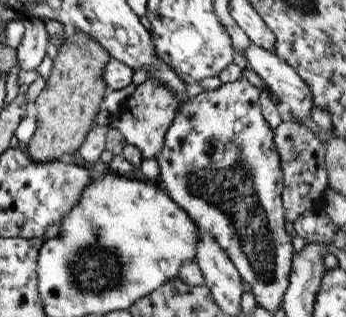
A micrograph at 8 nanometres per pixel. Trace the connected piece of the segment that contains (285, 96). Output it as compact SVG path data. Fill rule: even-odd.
M250 45L242 50L247 69L251 69L265 84L275 101L288 104L295 121L310 119L309 110L313 106L306 85L284 60L274 52Z

